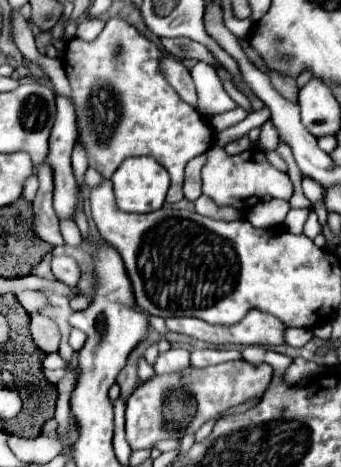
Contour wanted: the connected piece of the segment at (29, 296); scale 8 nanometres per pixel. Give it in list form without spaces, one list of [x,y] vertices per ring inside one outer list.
[[[22,291],[22,293],[16,293],[16,297],[18,297],[18,301],[22,303],[22,307],[28,313],[36,313],[48,303],[46,297],[42,293],[38,293],[38,291]]]

